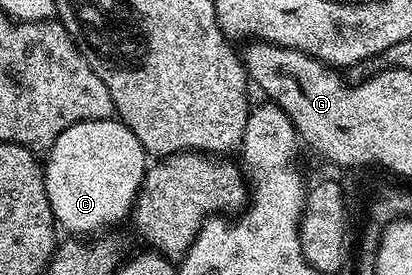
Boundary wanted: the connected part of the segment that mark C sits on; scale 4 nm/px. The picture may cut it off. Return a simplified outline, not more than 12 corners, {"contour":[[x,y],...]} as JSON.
{"contour":[[122,121],[57,135],[43,182],[60,230],[132,216],[149,158]]}

